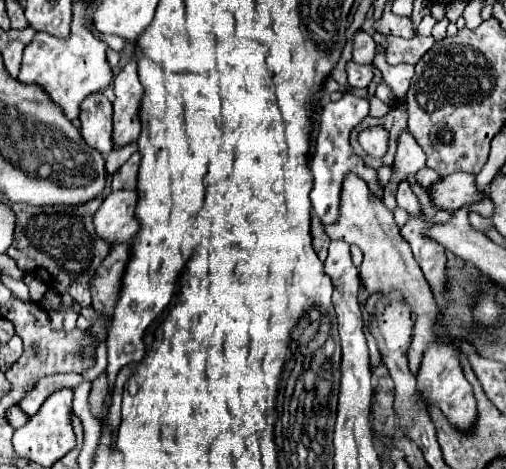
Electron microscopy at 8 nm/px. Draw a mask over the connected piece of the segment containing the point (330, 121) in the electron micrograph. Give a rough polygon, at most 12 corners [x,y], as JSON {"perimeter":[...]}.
{"perimeter":[[325,101],[311,159],[315,215],[337,219],[343,175],[355,171],[383,195],[377,171],[349,145],[369,101]]}

